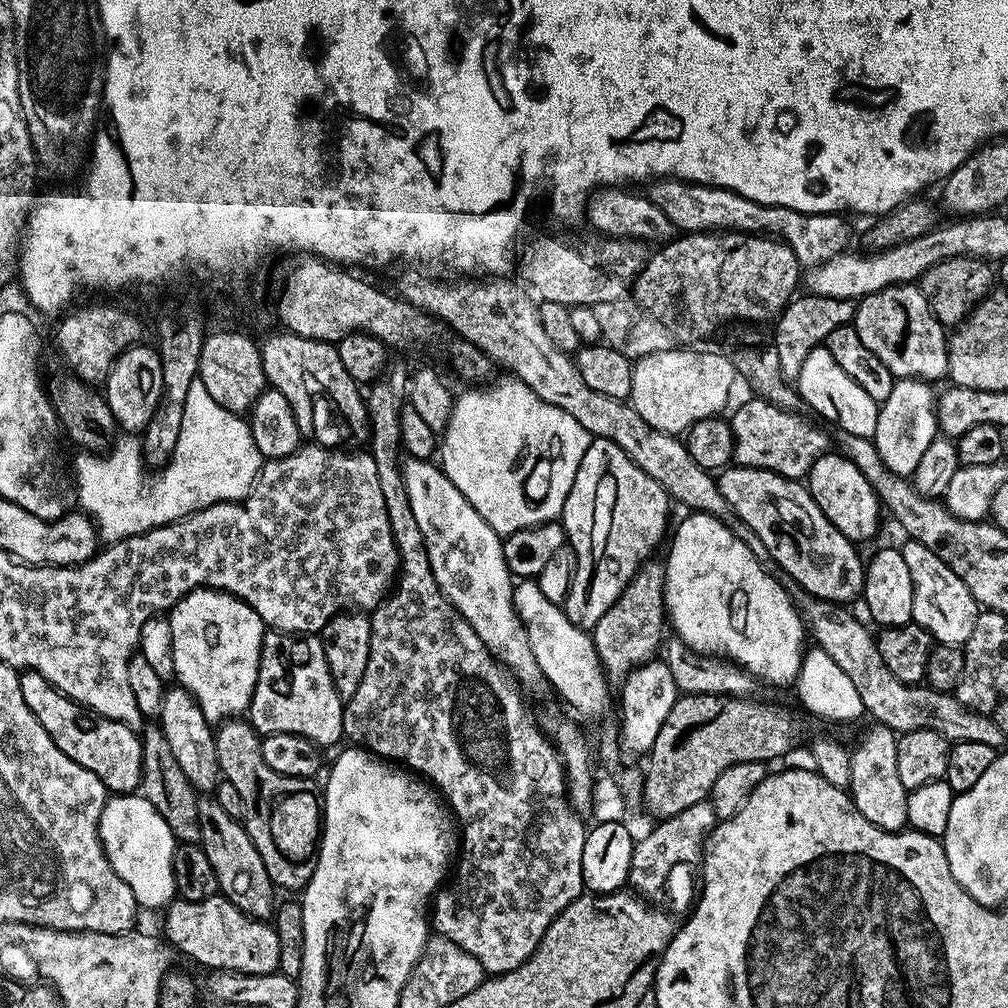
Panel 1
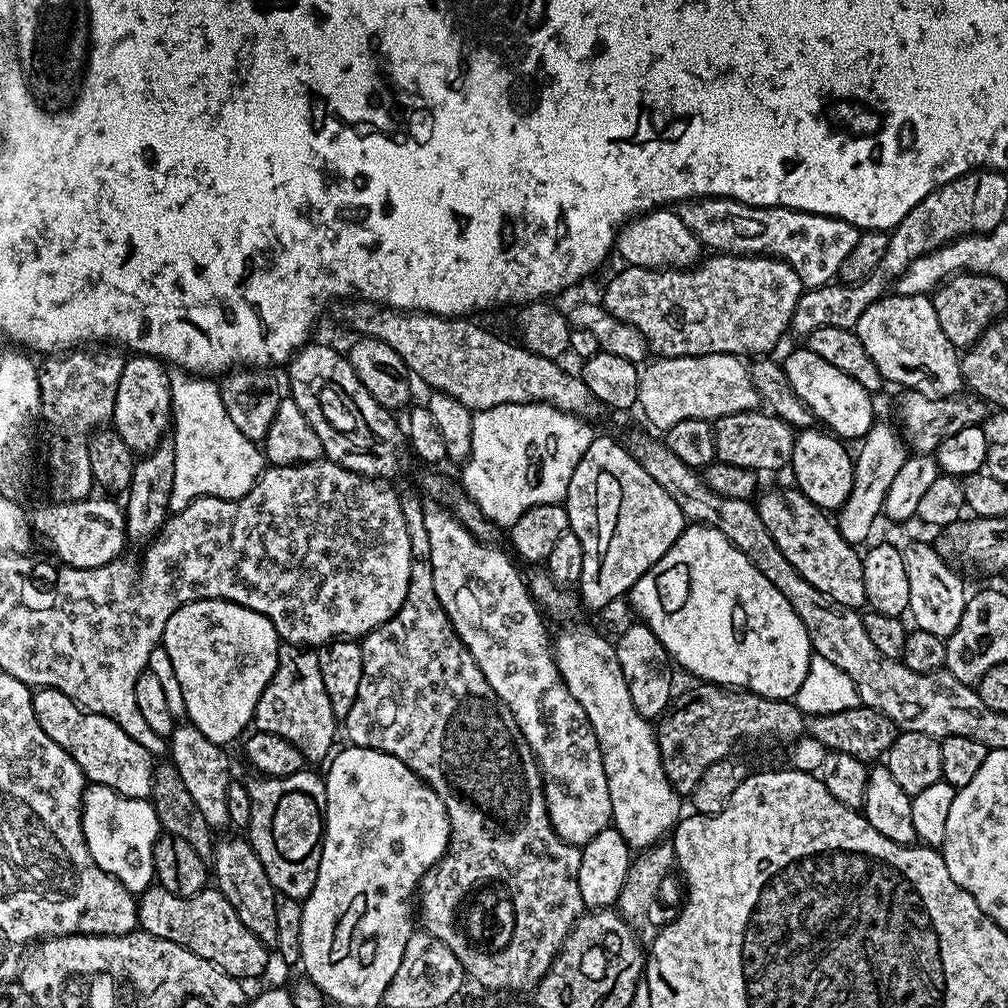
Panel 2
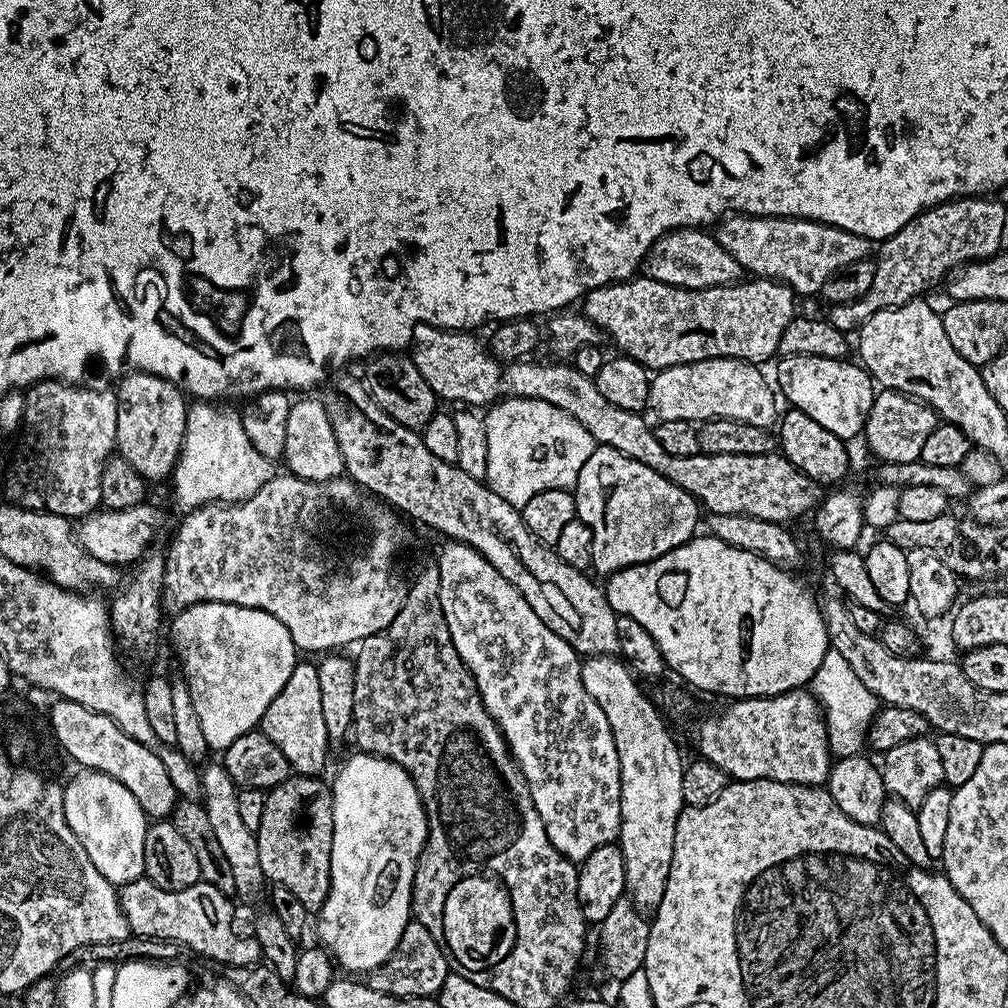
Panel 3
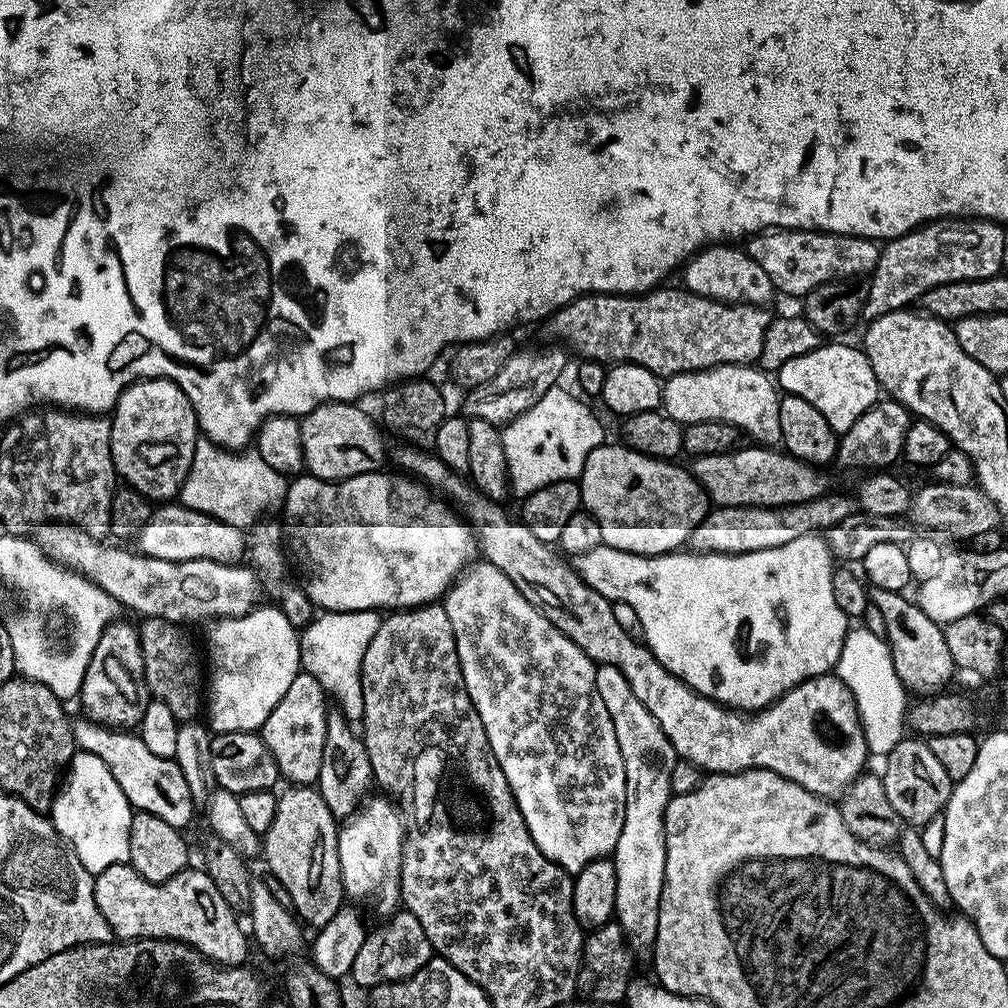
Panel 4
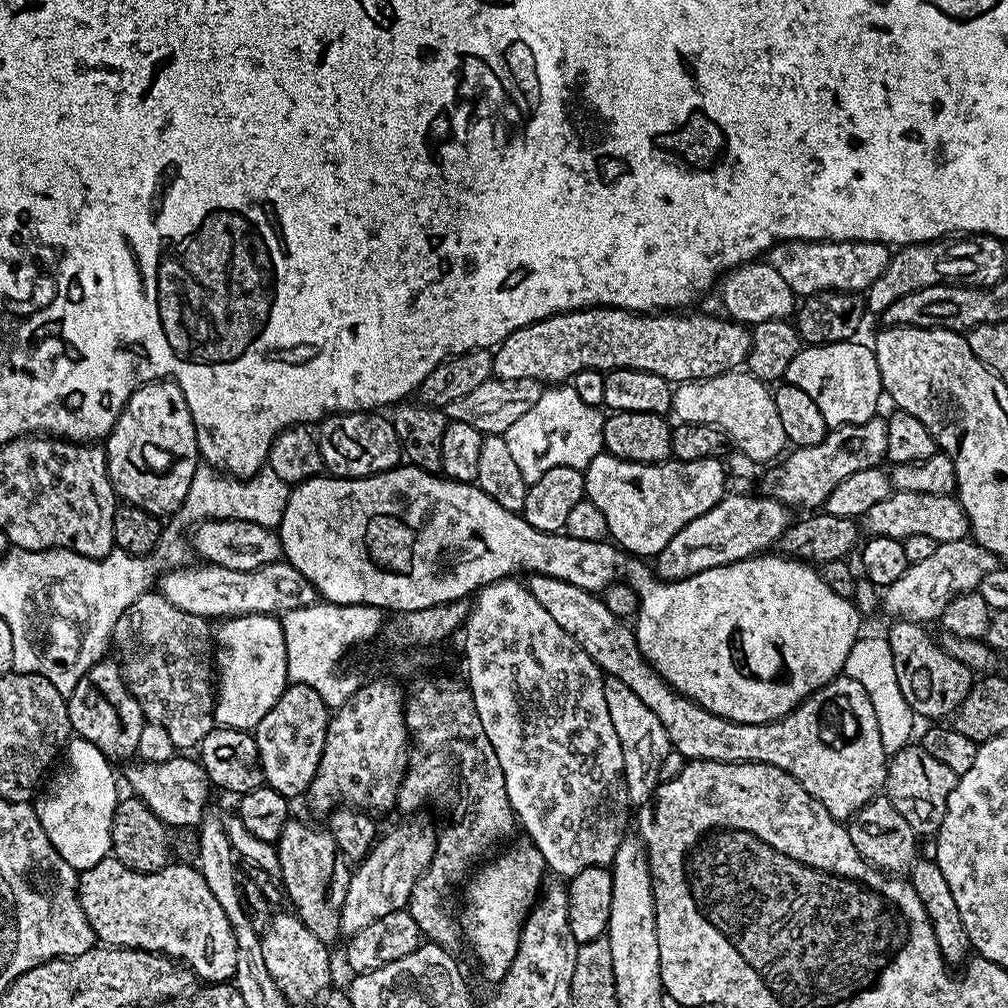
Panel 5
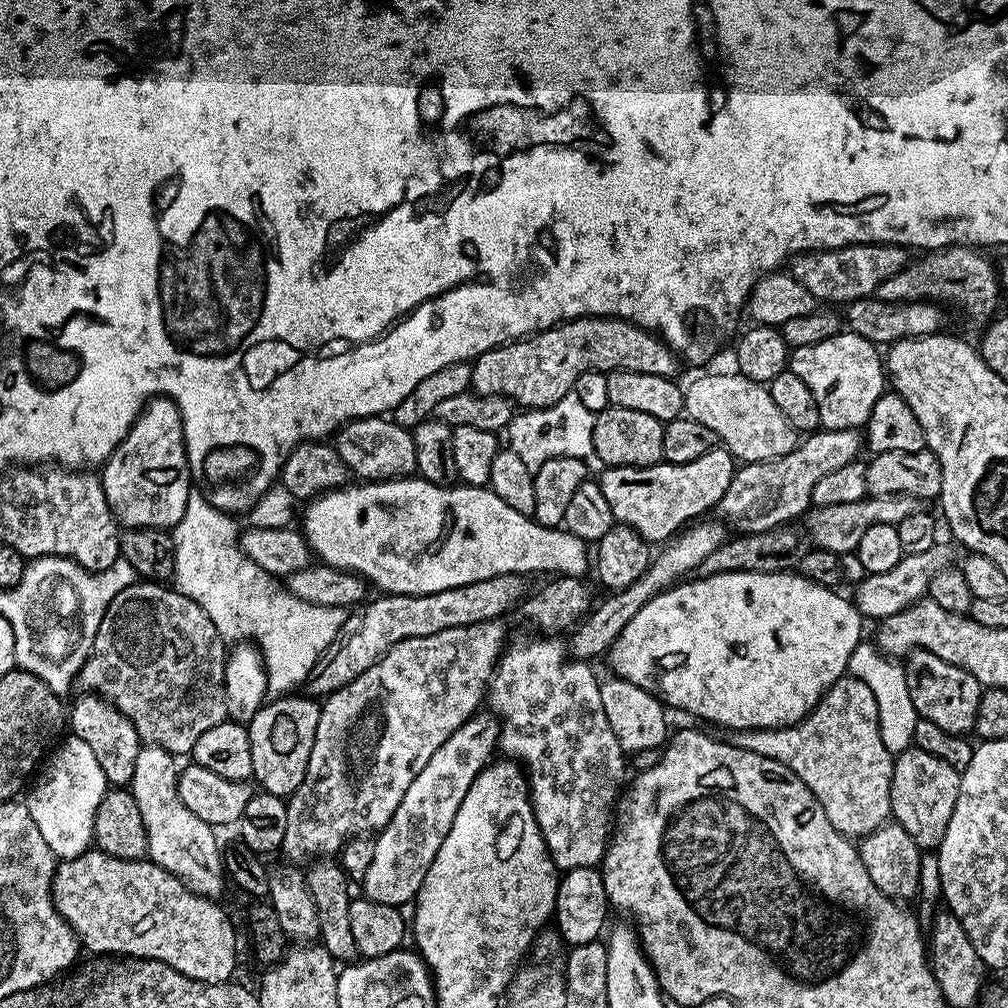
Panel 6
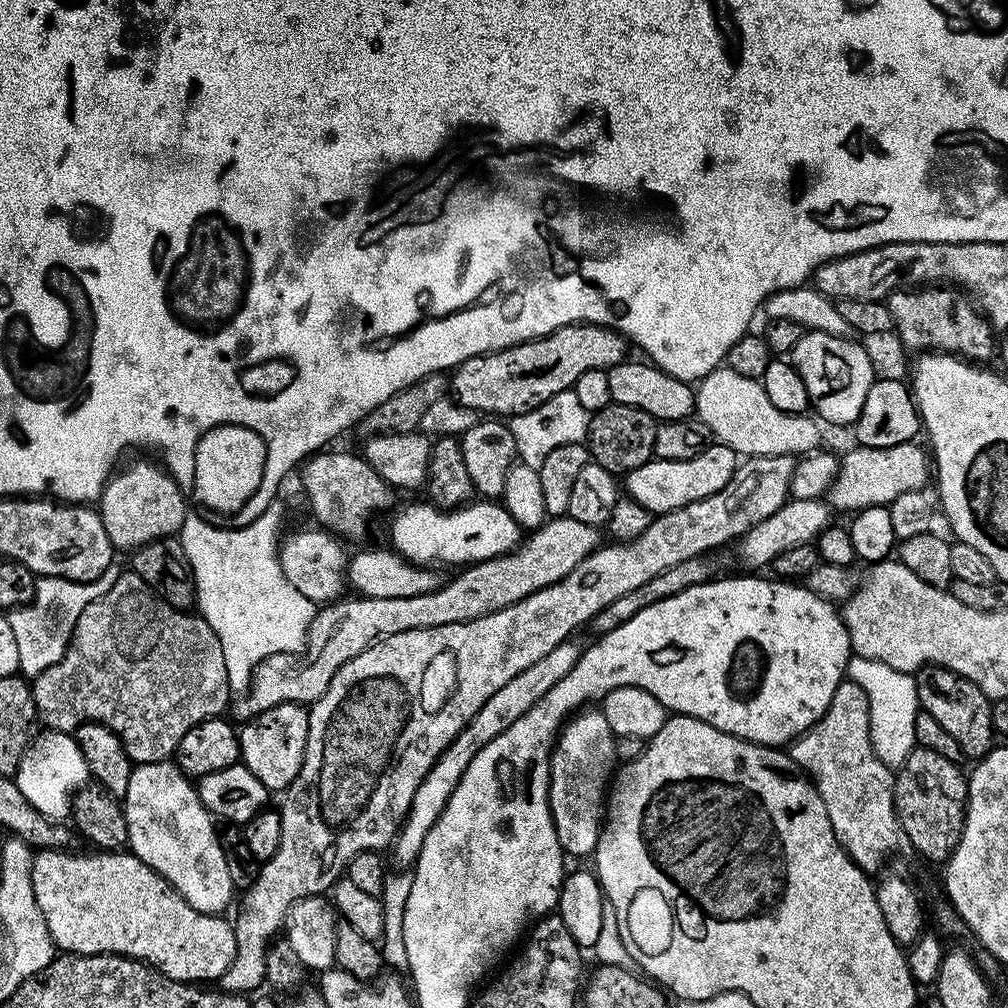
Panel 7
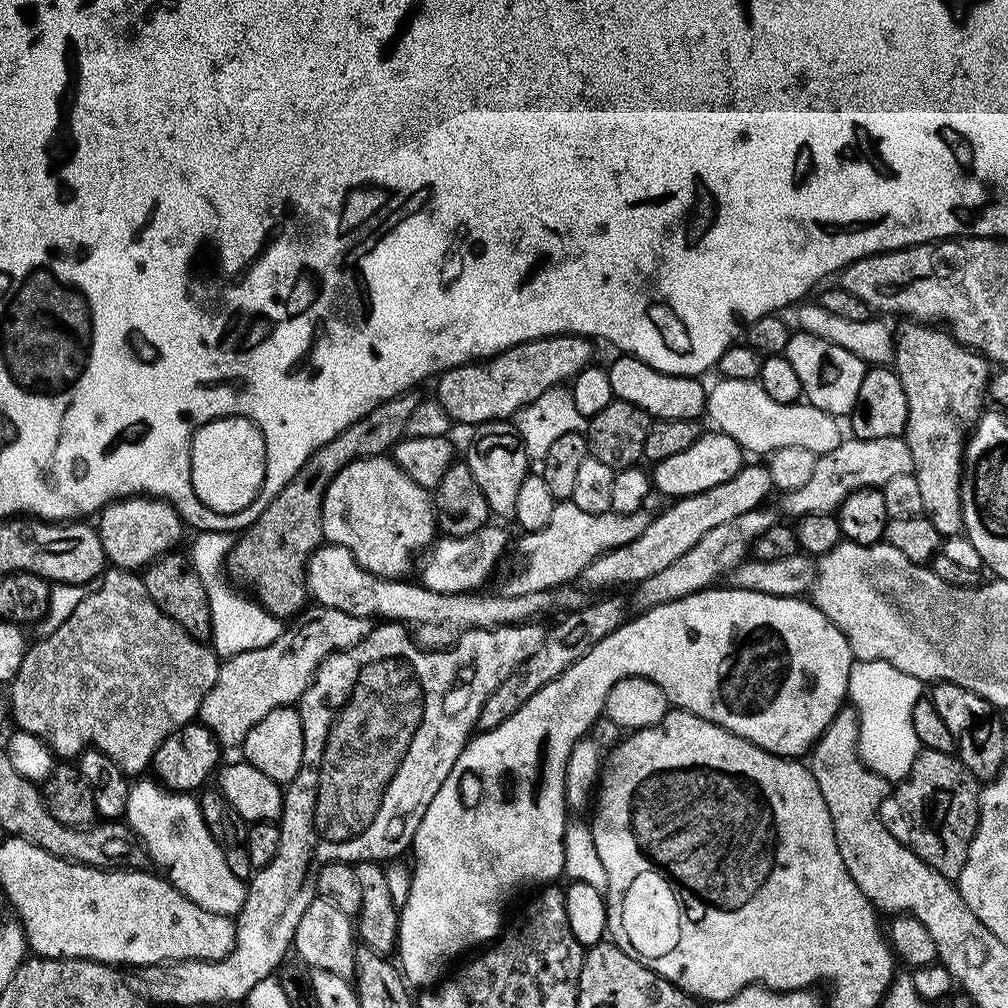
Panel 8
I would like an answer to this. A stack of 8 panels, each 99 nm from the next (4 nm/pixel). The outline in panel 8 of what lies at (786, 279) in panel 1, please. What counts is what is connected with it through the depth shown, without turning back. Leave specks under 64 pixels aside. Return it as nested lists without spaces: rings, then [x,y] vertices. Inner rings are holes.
[[[545,336],[543,340],[531,340],[507,348],[479,362],[459,364],[439,373],[434,399],[457,425],[487,426],[507,421],[515,417],[518,410],[534,402],[534,398],[542,398],[546,390],[571,381],[582,369],[589,367],[593,363],[592,344],[587,336]]]

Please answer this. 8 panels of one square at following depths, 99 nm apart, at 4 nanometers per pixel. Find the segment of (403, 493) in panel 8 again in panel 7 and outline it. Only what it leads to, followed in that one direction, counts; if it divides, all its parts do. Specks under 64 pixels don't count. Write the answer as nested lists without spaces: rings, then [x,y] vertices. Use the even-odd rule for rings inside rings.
[[[332,450],[313,455],[303,465],[304,492],[308,495],[308,504],[320,523],[317,525],[331,530],[340,538],[360,536],[364,532],[368,516],[374,515],[379,508],[384,508],[391,502],[393,489],[364,461],[363,455],[328,451]]]

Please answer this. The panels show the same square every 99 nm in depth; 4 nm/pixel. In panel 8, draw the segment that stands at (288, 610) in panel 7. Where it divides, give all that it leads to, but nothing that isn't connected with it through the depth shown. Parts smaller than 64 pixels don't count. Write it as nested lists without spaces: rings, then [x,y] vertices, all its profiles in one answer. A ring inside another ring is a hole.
[[[197,531],[195,536],[196,541],[192,544],[190,559],[192,565],[196,567],[198,578],[202,578],[202,586],[210,602],[212,619],[210,644],[216,655],[227,658],[242,654],[246,650],[270,646],[270,642],[274,642],[274,638],[278,638],[282,631],[281,617],[270,615],[256,603],[255,599],[249,598],[243,591],[233,587],[229,577],[225,575],[228,551],[232,549],[234,543],[233,537],[227,532],[202,531]]]

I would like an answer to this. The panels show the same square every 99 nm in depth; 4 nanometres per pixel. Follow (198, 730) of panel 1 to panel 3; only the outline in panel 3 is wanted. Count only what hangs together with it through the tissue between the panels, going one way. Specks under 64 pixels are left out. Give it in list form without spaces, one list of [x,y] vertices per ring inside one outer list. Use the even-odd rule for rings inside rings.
[[[205,763],[198,776],[198,783],[202,793],[202,803],[206,814],[210,814],[210,826],[214,830],[214,835],[218,837],[222,851],[226,853],[226,858],[230,861],[230,870],[234,874],[235,895],[241,896],[244,900],[256,900],[266,888],[266,877],[262,866],[258,862],[258,842],[256,834],[250,830],[250,826],[242,823],[242,817],[238,814],[237,786],[226,774],[223,763]]]

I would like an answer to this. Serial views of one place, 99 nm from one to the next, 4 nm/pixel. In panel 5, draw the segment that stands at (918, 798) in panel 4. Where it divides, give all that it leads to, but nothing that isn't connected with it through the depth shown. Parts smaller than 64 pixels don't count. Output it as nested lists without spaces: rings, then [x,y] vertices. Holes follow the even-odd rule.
[[[912,742],[908,747],[891,753],[886,795],[894,810],[898,810],[898,814],[902,814],[906,822],[910,822],[917,837],[932,838],[939,833],[946,818],[946,806],[957,779],[954,770],[942,766],[938,758],[926,754],[926,750],[920,747],[919,743]]]

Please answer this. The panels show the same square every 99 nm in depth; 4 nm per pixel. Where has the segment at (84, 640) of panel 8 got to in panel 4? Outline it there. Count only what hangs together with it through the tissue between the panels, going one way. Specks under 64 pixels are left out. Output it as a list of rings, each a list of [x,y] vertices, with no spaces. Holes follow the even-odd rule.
[[[157,616],[147,617],[147,619],[143,621],[143,623],[144,625],[142,623],[139,625],[138,631],[140,633],[140,645],[142,646],[142,658],[144,659],[144,677],[146,678],[146,682],[148,683],[149,693],[151,693],[151,695],[155,697],[155,699],[163,702],[166,706],[170,706],[170,710],[172,711],[172,713],[174,713],[174,715],[176,715],[177,721],[180,722],[195,721],[197,717],[199,717],[196,715],[198,715],[200,712],[200,660],[202,664],[201,653],[200,656],[198,653],[196,653],[196,648],[194,645],[192,645],[191,638],[188,637],[186,633],[184,633],[187,631],[185,631],[185,629],[181,627],[181,625],[172,624],[170,623],[170,621],[163,620],[162,618],[158,618]]]

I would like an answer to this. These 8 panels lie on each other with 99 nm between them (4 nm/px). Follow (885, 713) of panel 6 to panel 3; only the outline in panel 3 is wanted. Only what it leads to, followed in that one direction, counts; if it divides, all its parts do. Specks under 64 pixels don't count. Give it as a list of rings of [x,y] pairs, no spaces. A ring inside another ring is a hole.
[[[828,651],[822,658],[822,666],[818,666],[814,674],[810,688],[824,713],[824,723],[828,725],[828,746],[833,753],[840,758],[863,753],[868,728],[878,711],[878,701],[873,692],[862,686],[862,678],[850,670],[850,662],[846,662],[842,654]]]

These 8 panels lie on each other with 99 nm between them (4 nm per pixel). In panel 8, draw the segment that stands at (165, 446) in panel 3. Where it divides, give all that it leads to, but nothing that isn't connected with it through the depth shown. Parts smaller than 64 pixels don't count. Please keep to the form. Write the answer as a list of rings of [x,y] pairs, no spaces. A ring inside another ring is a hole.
[[[129,496],[123,500],[113,500],[105,508],[100,509],[99,520],[98,531],[107,563],[117,568],[127,568],[129,570],[143,570],[153,560],[157,560],[159,556],[173,551],[179,545],[176,543],[179,542],[180,535],[186,532],[186,525],[176,513],[175,506],[168,503],[167,500],[161,500],[155,496]]]

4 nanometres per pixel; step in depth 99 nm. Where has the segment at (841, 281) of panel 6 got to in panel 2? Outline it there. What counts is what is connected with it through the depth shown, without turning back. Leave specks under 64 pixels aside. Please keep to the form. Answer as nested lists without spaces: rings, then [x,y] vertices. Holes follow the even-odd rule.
[[[715,196],[683,201],[678,211],[682,222],[705,249],[730,256],[773,256],[784,260],[798,274],[805,289],[833,283],[838,277],[838,266],[854,250],[861,233],[861,229],[836,216],[819,216],[796,208],[756,208]]]

